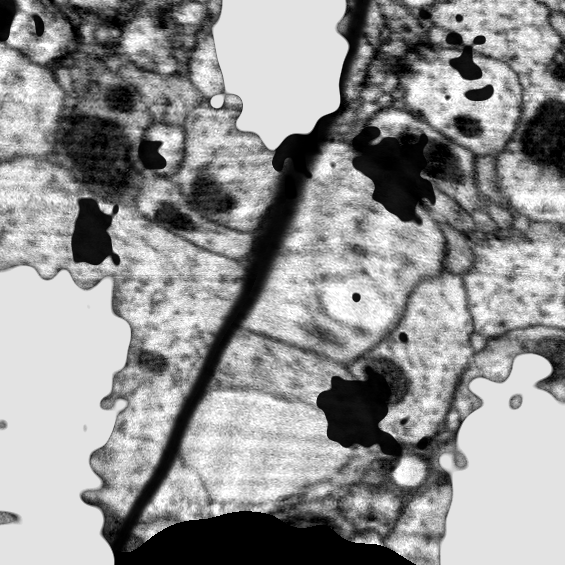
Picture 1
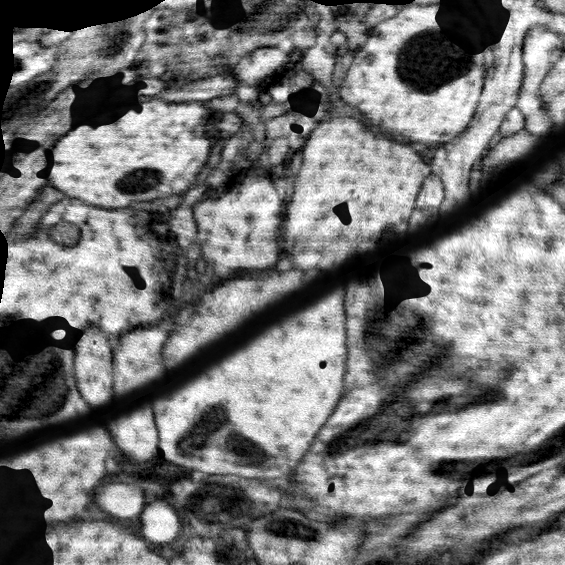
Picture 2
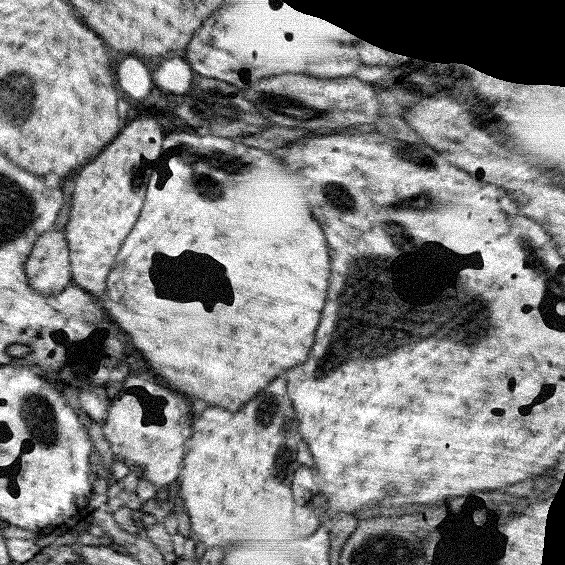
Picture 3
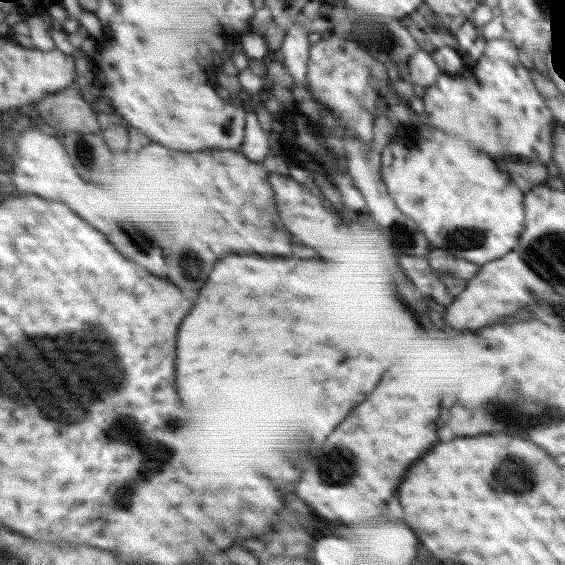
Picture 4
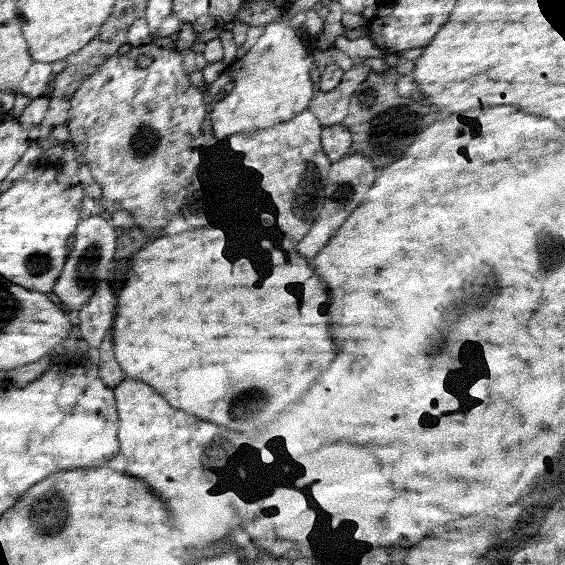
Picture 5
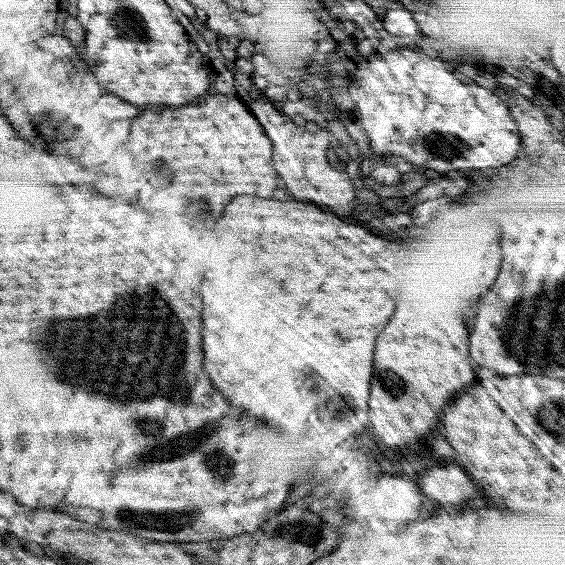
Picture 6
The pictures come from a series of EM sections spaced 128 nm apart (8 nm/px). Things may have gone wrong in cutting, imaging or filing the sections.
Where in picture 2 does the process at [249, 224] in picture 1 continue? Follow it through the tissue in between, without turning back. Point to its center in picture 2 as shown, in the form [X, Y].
[353, 204]

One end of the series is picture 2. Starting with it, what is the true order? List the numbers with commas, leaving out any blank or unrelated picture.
2, 3, 6, 4, 5, 1

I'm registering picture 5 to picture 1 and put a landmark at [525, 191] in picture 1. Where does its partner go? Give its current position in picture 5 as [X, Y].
[24, 330]

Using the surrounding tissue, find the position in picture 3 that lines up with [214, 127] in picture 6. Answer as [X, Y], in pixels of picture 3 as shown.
[223, 500]

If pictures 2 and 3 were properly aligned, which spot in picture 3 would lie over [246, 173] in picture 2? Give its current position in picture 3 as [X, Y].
[141, 483]

